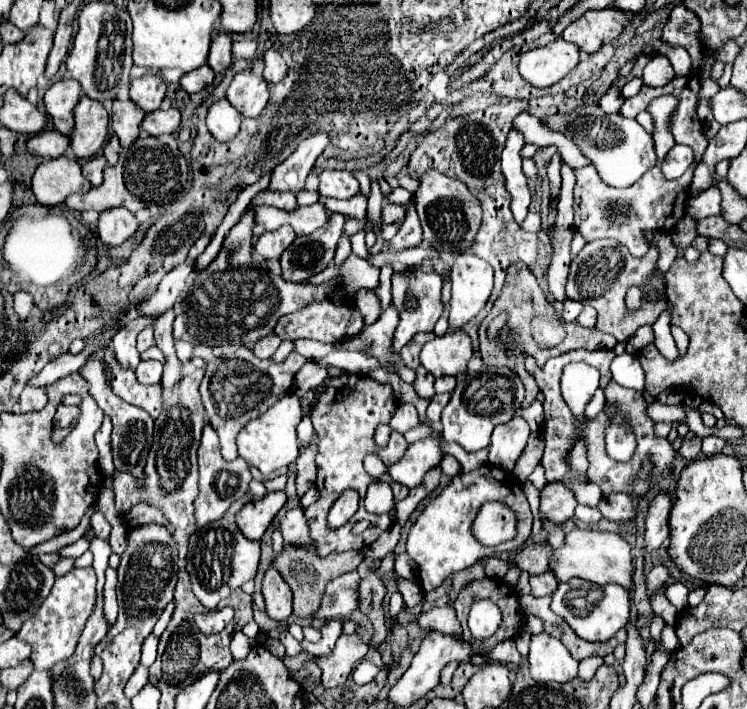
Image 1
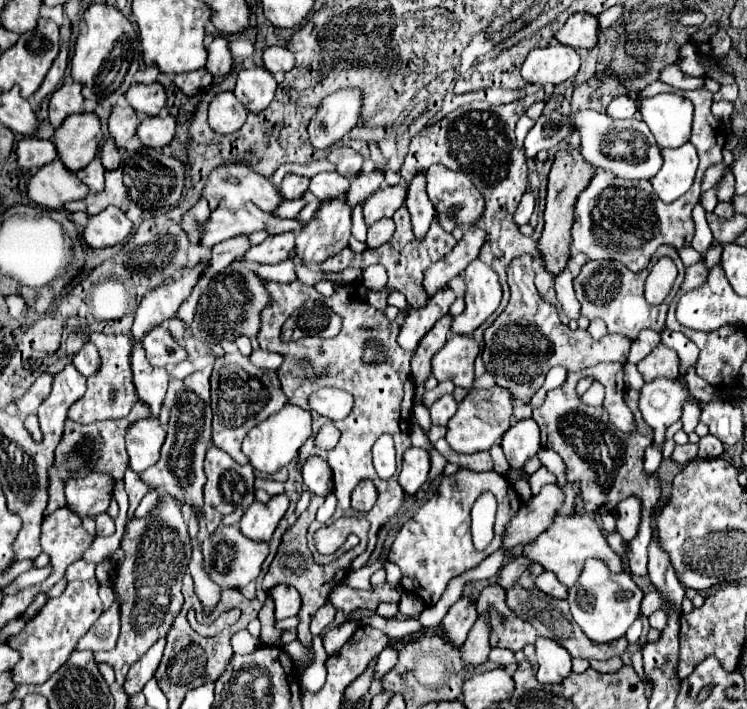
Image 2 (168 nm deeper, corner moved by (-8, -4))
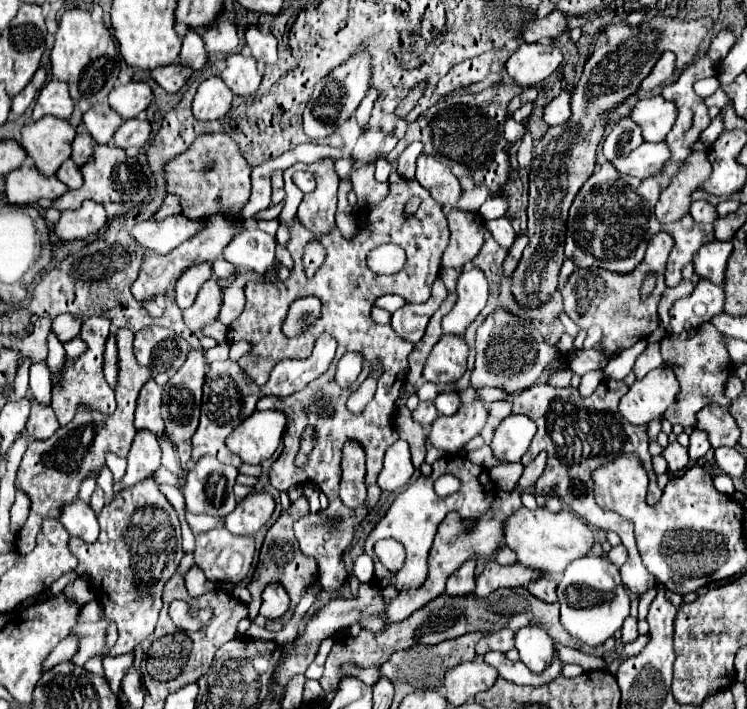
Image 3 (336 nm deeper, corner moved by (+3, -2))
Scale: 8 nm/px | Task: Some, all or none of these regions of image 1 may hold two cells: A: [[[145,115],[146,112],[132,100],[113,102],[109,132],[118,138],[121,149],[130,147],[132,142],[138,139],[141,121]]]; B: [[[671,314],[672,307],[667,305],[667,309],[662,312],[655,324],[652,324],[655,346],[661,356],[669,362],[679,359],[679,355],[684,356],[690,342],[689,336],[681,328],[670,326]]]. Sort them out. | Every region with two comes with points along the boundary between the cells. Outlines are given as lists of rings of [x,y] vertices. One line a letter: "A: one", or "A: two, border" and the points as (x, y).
A: one
B: two, border (671, 326), (669, 328), (670, 334), (680, 354)

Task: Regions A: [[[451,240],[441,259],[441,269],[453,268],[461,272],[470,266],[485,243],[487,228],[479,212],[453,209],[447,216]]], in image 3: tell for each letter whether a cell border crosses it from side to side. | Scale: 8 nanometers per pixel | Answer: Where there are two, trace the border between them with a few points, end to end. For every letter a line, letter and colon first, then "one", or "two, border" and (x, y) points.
A: one

